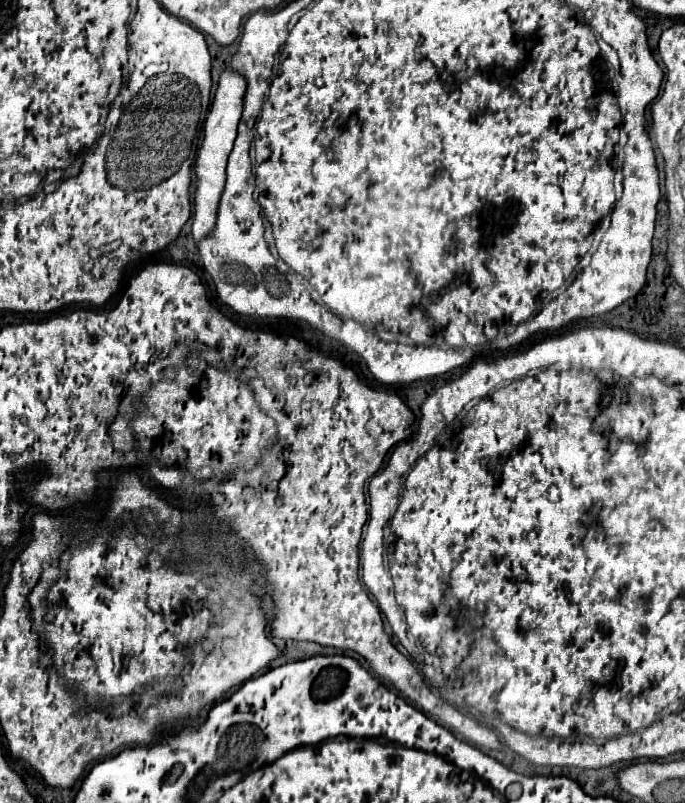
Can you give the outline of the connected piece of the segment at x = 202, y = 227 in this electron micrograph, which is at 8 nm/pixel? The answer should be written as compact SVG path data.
M225 69L217 93L211 103L211 111L205 119L205 137L195 161L195 177L197 177L197 187L195 187L195 199L193 199L193 239L199 241L211 227L215 225L215 211L225 187L225 167L227 167L227 157L233 149L233 141L237 137L237 123L241 119L241 107L243 107L243 91L247 83L241 75L235 75L233 71Z

